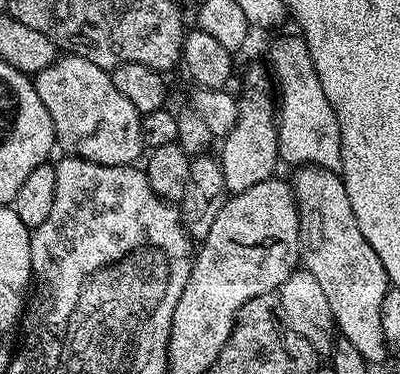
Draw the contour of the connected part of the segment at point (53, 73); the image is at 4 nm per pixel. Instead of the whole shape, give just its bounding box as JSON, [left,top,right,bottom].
[33,53,143,167]

